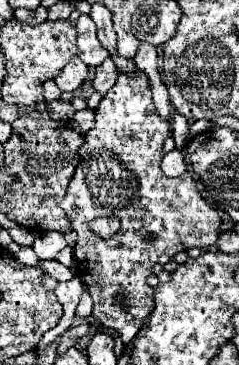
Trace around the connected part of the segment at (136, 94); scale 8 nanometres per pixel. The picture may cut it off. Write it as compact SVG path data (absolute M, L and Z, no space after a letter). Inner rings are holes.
M119 71L115 87L101 99L99 107L95 109L95 127L89 129L83 139L83 147L79 147L79 163L75 167L75 175L69 183L67 195L61 201L63 211L71 219L73 231L77 231L79 239L73 247L75 267L93 297L93 315L105 325L119 331L123 343L131 343L131 339L141 329L143 321L151 315L155 297L153 289L147 285L147 277L151 275L153 265L157 263L159 255L177 255L179 251L187 251L193 247L211 247L217 243L221 233L221 217L215 209L211 209L203 197L199 195L195 181L189 173L181 177L165 177L161 173L161 157L163 141L171 135L171 125L163 119L151 99L151 83L145 71L137 71L131 77ZM117 215L121 221L121 229L111 239L99 239L91 229L89 223L95 217ZM117 293L125 295L125 309L117 305L113 299Z

